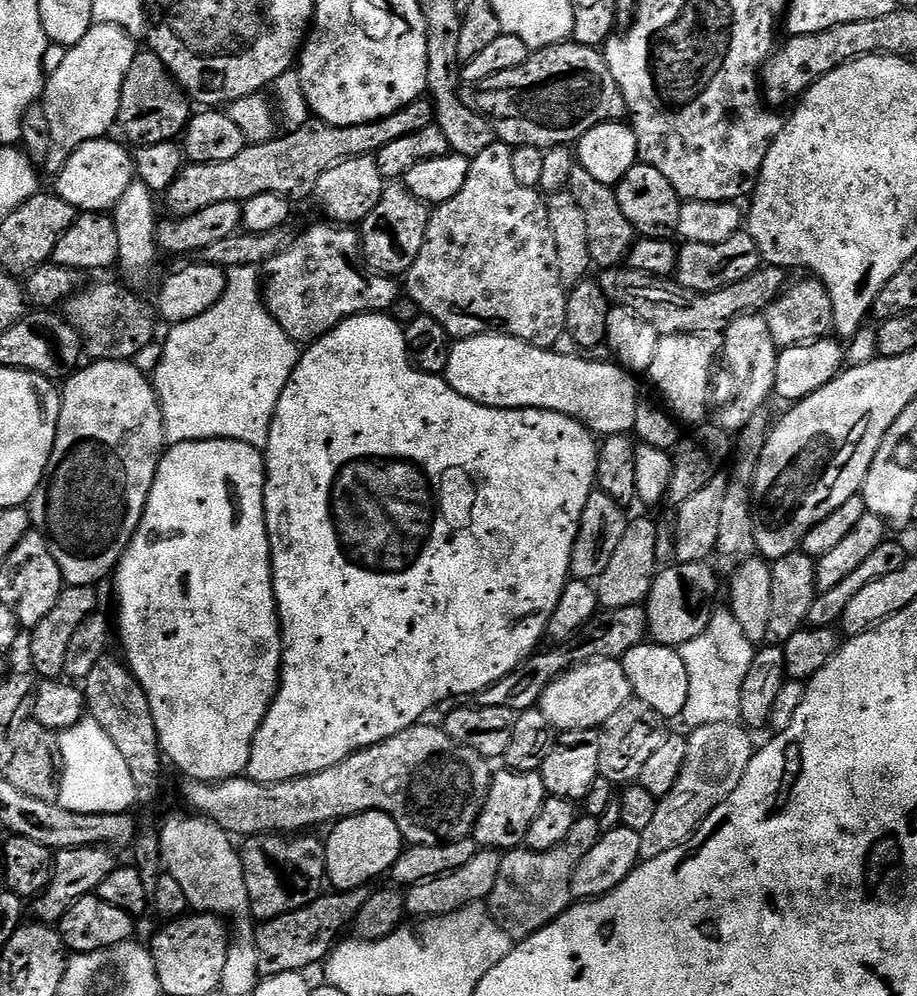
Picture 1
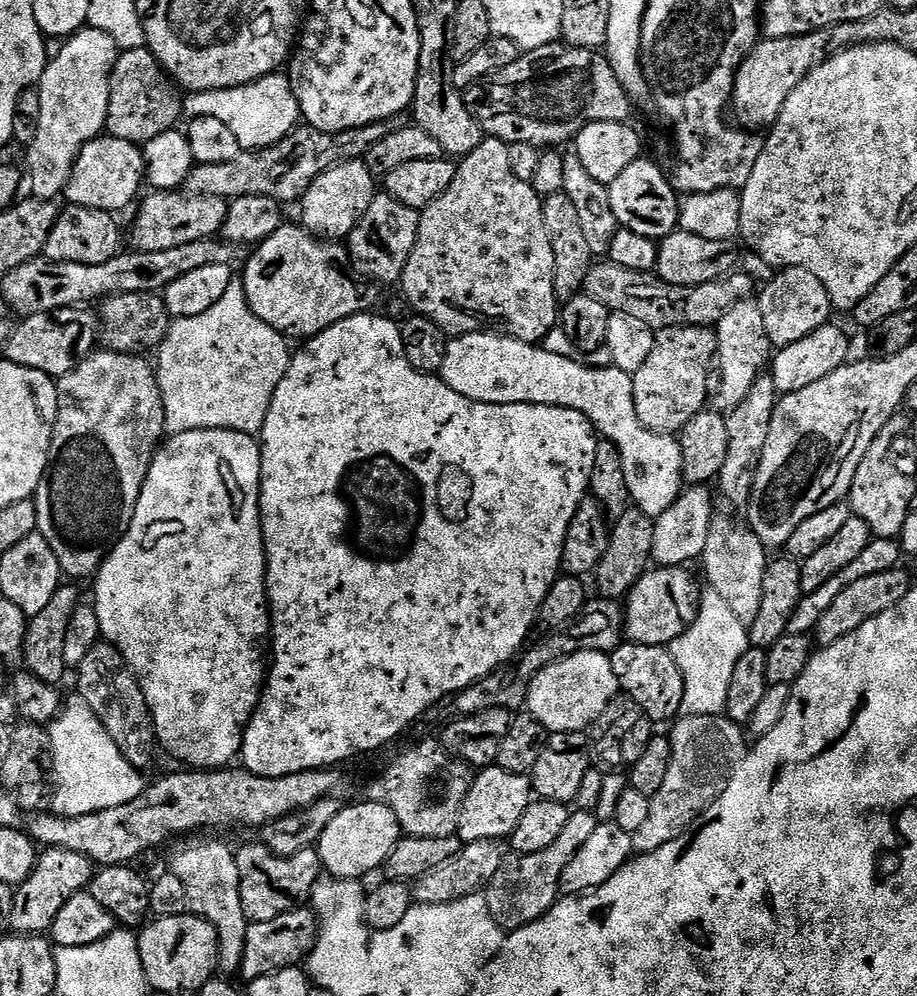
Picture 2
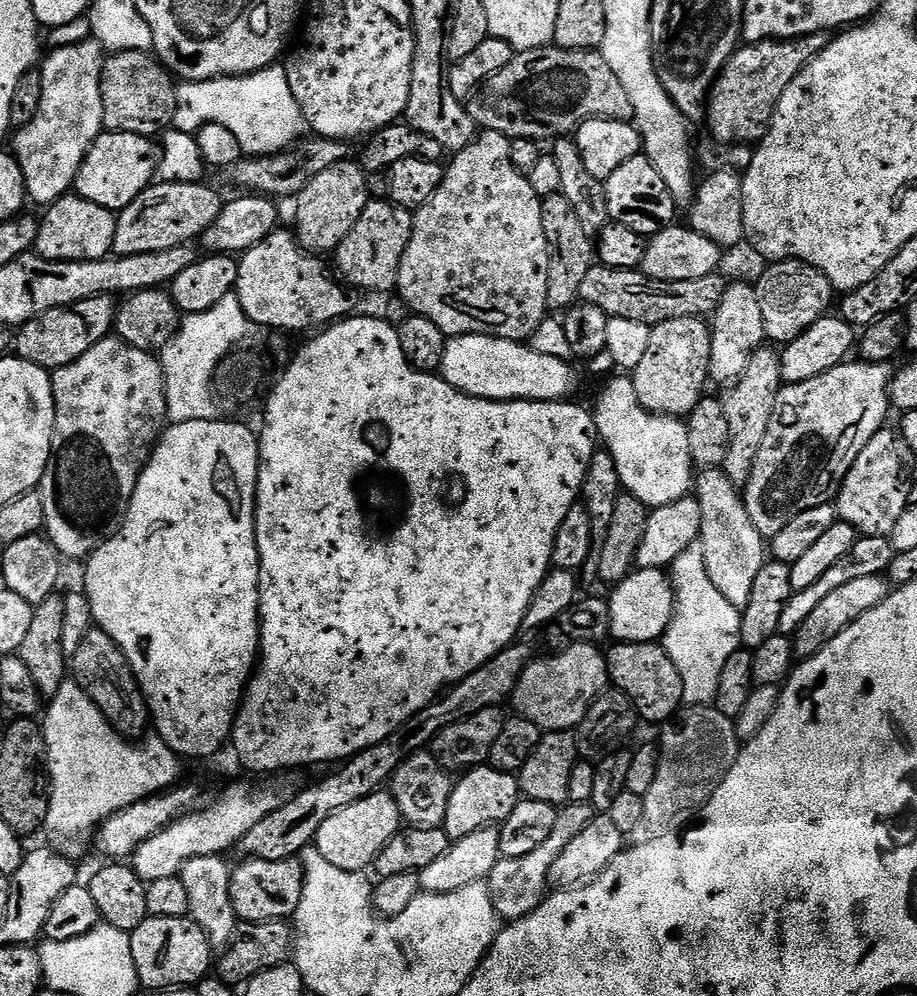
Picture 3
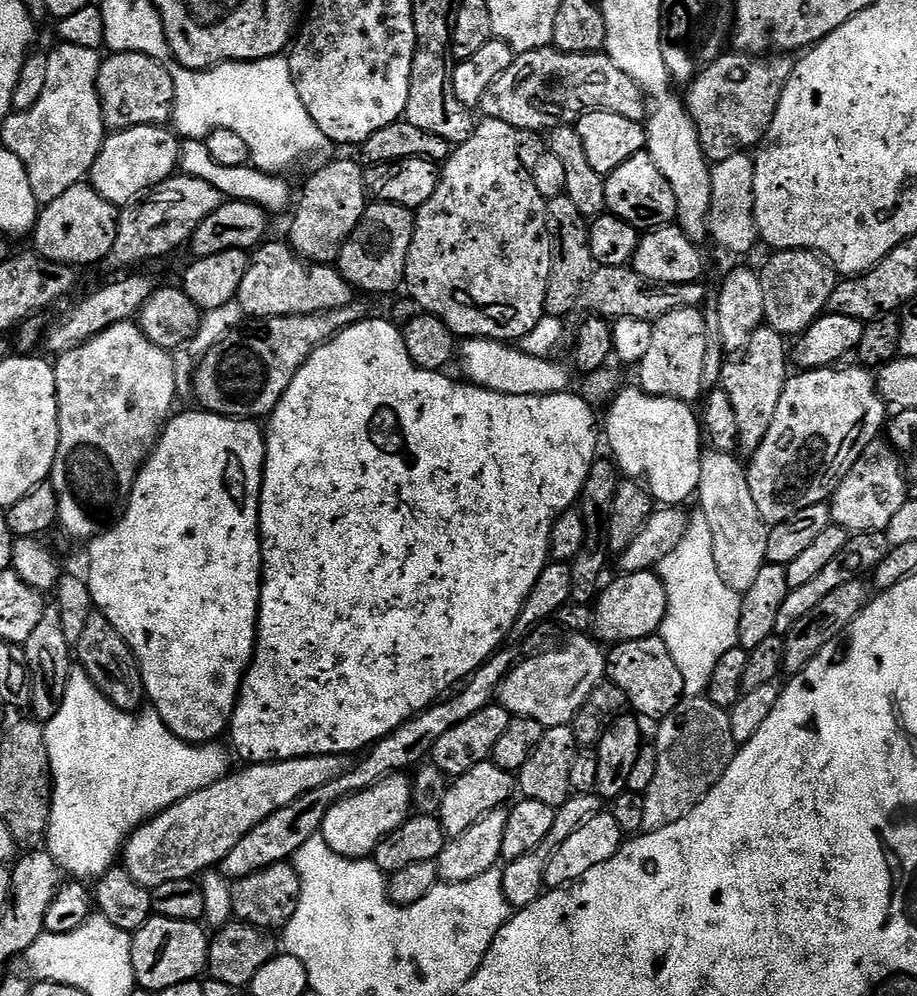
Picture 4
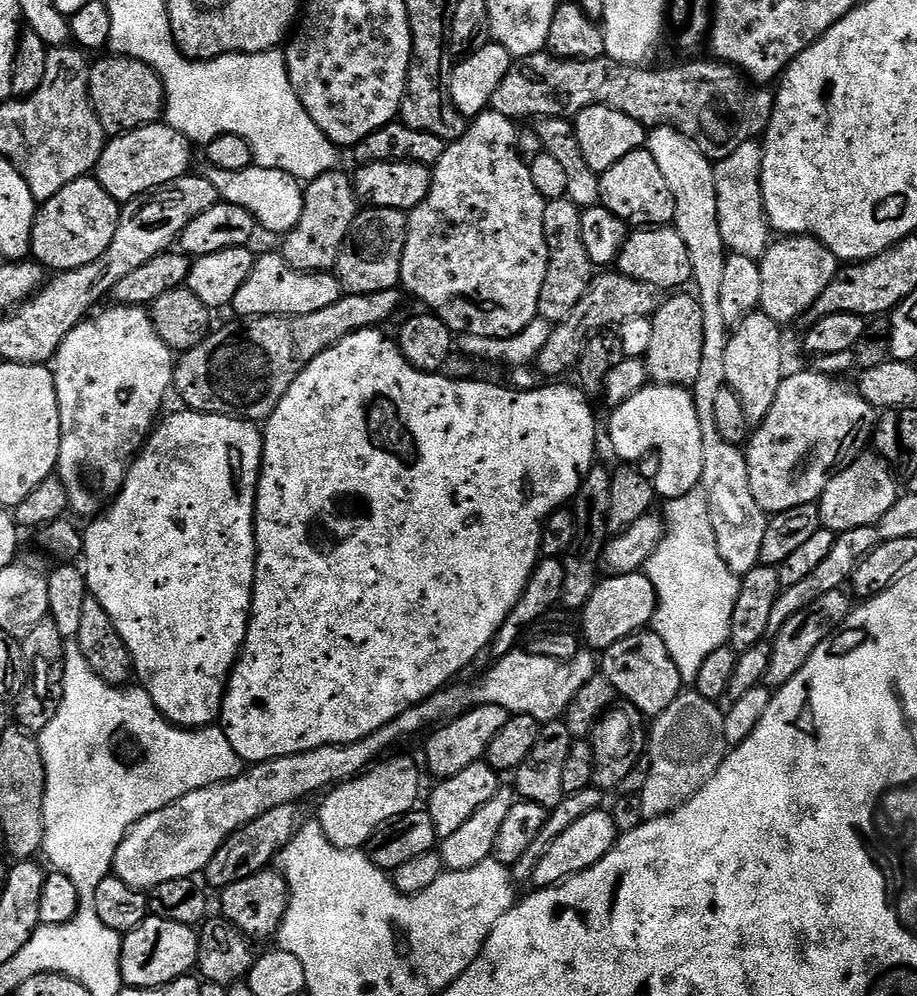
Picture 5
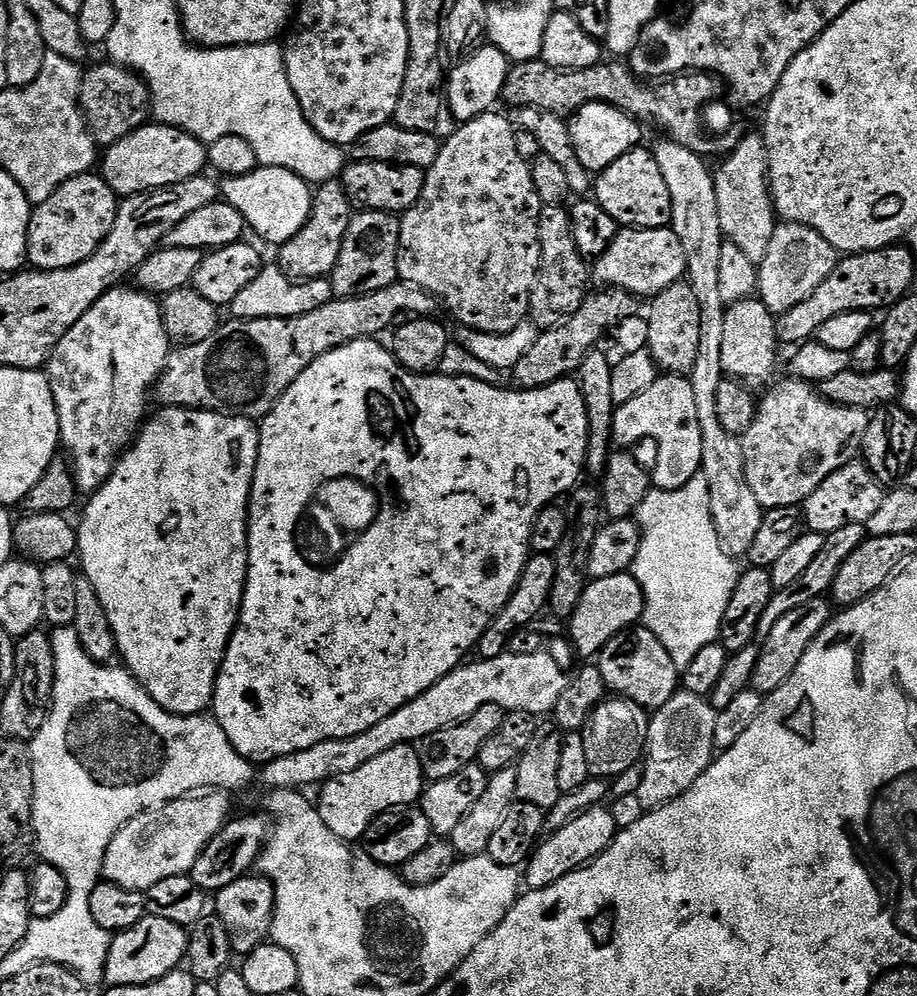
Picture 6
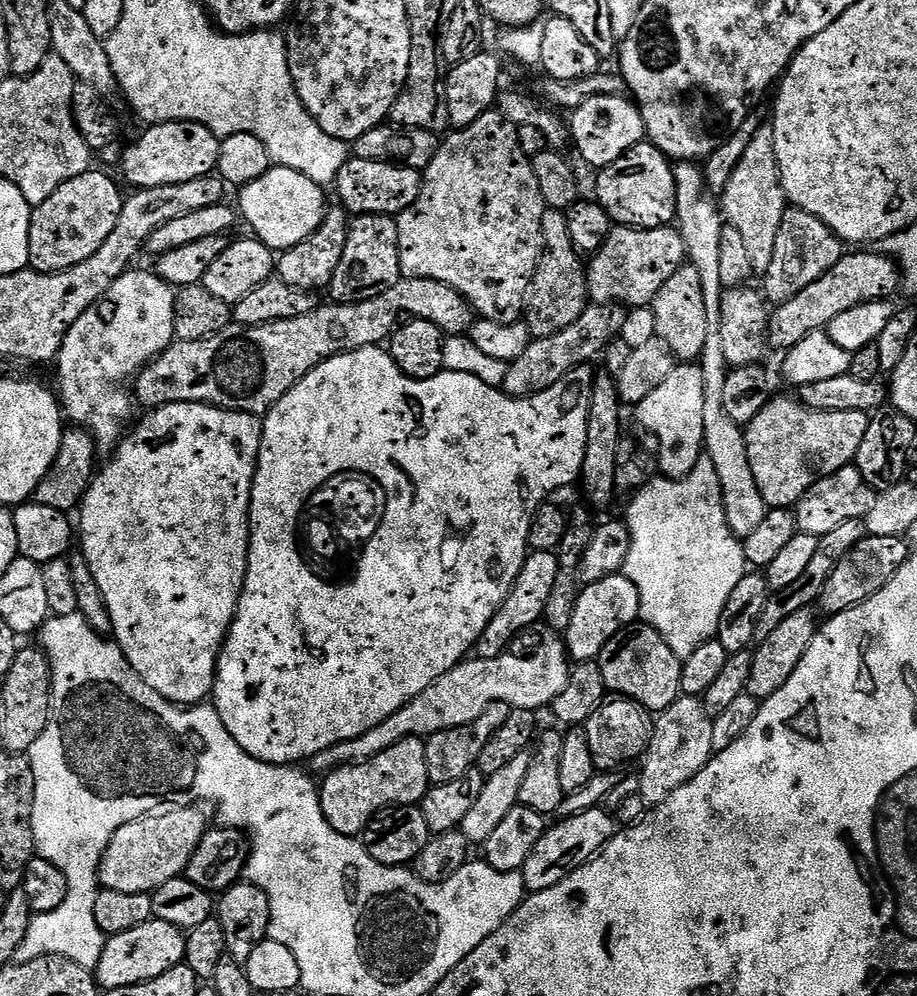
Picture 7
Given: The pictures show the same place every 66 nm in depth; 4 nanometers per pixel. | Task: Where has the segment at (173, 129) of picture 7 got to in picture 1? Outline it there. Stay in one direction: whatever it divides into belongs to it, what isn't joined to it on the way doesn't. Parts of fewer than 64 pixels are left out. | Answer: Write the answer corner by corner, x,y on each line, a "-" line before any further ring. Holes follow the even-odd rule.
101,138
82,142
82,146
75,148
59,172
55,173
54,191
56,195
70,202
70,206
74,206
77,213
111,213
116,203
122,198
122,194
134,182
133,153
119,139
116,139
117,141
112,139

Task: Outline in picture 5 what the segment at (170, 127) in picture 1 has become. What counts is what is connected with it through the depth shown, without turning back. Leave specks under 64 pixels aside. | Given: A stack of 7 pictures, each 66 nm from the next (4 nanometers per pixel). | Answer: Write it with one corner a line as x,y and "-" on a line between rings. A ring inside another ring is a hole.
101,55
101,60
88,69
88,93
92,109
109,137
133,132
147,124
155,124
164,115
164,83
146,62
138,62
129,56

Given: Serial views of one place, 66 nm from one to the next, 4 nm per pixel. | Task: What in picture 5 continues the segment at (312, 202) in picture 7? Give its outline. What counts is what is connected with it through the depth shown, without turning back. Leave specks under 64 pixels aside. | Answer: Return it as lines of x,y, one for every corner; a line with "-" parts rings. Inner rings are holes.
253,166
246,170
218,170
209,167
206,175
214,190
218,190
223,203
242,206
242,210
249,212
263,231
265,228
268,232
287,234
294,230
294,226
298,226
298,218
302,218
304,188
301,181
295,180
290,174

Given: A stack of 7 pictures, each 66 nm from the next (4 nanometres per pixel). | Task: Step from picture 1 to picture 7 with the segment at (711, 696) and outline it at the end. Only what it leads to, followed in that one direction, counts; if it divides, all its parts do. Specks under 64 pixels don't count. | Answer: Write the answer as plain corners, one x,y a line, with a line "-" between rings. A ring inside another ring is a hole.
702,458
697,462
691,474
685,476
683,480
654,478
646,486
639,488
629,500
632,501
628,504
626,523
632,541
630,542
630,554
626,554
622,572
623,575
630,578
630,582
634,582
640,595
640,620
654,630
658,630
658,634
662,634
666,646
670,646
670,650
674,650
674,654
682,662
686,658
690,658
690,654
694,654
694,650
698,650
698,646
703,640
715,637
718,622
722,618
722,610
726,610
726,598
730,598
734,586
738,586
738,582
742,582
745,571
749,567
749,562
744,557
744,545
741,537
735,536
728,523
724,521
724,503
722,502
722,486
718,482
718,470
714,470
714,462
710,462
707,458

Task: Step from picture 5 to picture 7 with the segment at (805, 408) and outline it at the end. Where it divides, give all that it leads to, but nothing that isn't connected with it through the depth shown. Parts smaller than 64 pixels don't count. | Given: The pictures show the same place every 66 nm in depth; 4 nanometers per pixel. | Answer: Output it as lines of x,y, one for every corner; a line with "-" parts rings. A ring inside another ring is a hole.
796,398
769,400
768,405
758,414
758,418
751,420
744,428
750,470
754,470
754,482
758,482
758,490
768,503
768,507
792,508
804,497
806,490
810,490
810,486
814,486
814,482
853,463
858,454
858,446
862,446
862,437
866,435
869,419
870,416
867,412
810,410

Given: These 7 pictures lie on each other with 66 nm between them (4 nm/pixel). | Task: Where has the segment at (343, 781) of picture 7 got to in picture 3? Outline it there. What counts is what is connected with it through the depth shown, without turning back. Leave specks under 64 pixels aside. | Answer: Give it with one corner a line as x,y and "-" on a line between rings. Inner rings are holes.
381,790
362,798
362,802
354,802
354,806
346,806
330,814
330,818
322,822
322,830
318,830
314,846
322,858
338,866
338,870
364,872
375,865
378,854
382,854
390,838
394,838
401,828
402,817
398,802
392,797
391,791

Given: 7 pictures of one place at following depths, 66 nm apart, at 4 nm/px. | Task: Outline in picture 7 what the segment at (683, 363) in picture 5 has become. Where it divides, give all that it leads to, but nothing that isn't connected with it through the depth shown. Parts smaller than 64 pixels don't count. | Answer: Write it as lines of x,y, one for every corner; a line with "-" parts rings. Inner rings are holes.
683,263
678,270
658,290
650,305
654,314
657,337
672,351
680,362
699,361
706,346
706,298
702,295
702,278
690,263

